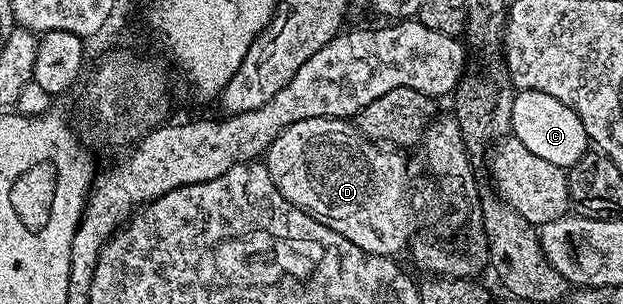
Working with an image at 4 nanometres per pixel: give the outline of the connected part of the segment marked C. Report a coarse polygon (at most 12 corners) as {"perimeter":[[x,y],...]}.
{"perimeter":[[540,91],[513,101],[511,135],[570,169],[588,154],[581,117]]}

